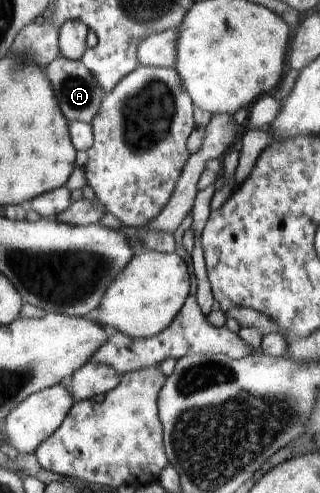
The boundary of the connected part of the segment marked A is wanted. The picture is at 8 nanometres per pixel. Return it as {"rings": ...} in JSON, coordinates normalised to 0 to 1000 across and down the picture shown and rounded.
{"rings":[[[191,110],[138,136],[138,142],[153,166],[159,166],[172,203],[178,203],[184,219],[191,219],[191,227],[213,247],[241,245],[284,252],[309,227],[328,191],[322,178],[303,170],[297,154],[284,150],[284,142],[253,126],[253,120],[216,122]]]}

